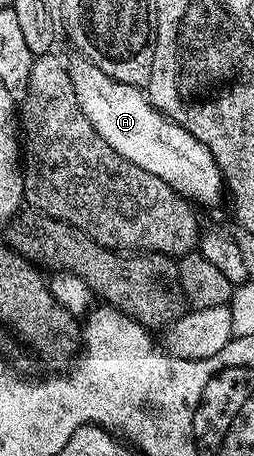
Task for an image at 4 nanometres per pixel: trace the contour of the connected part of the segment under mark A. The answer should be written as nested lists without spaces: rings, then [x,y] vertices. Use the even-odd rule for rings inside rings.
[[[72,60],[69,68],[77,103],[97,135],[101,135],[101,139],[105,139],[105,143],[109,143],[117,155],[129,159],[129,163],[141,167],[141,171],[149,171],[149,175],[161,179],[192,202],[215,205],[222,197],[224,200],[223,172],[213,159],[209,147],[189,135],[185,127],[158,113],[140,86],[126,85],[105,75],[105,71],[89,60],[75,60],[79,61]]]

